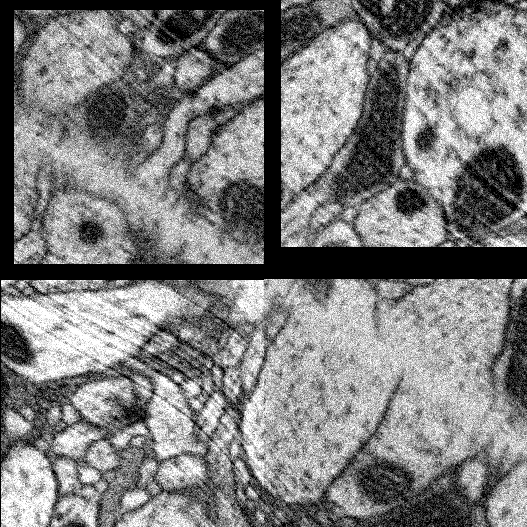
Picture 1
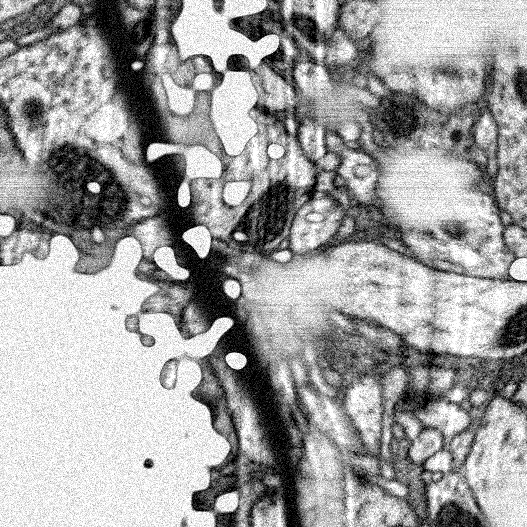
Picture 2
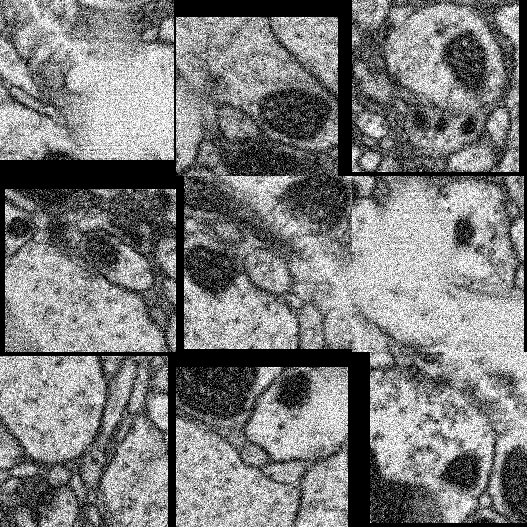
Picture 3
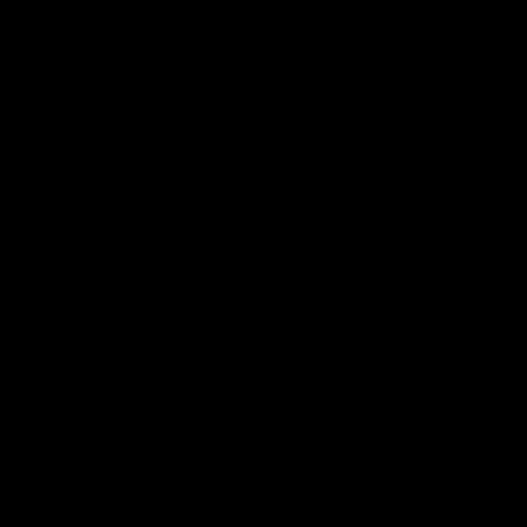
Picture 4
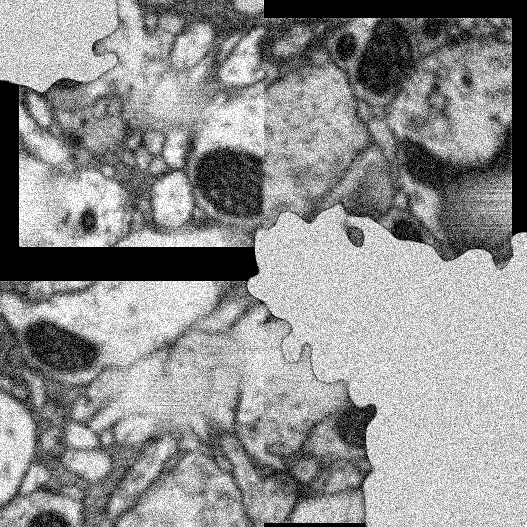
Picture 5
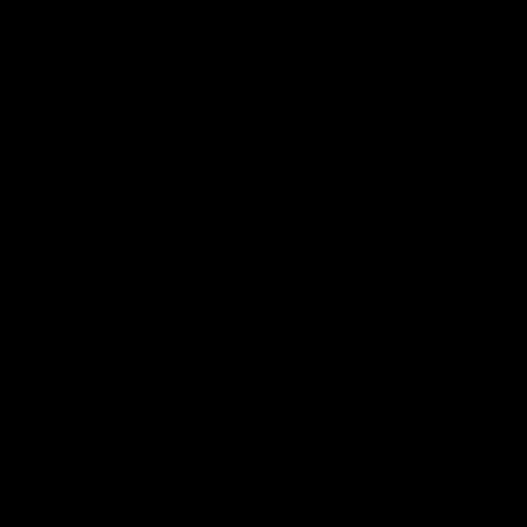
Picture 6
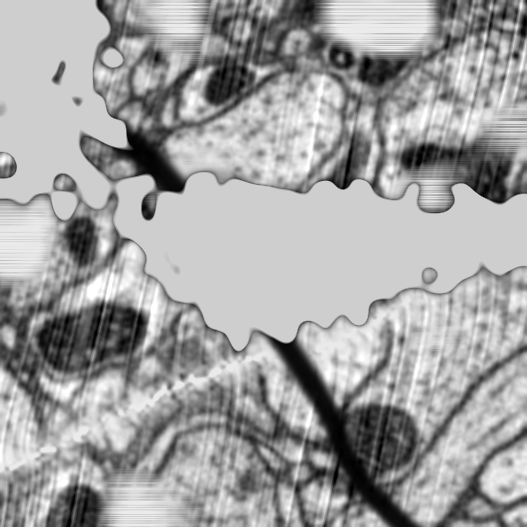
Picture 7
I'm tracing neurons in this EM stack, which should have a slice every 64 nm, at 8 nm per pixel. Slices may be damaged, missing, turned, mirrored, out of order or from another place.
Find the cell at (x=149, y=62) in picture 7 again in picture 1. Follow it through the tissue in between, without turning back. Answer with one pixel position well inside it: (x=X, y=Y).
(x=194, y=69)

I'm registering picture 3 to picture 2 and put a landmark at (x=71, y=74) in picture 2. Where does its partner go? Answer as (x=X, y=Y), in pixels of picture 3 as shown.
(x=389, y=420)

